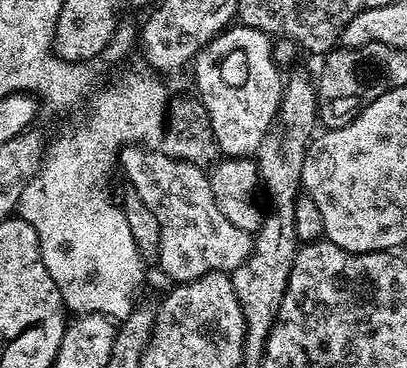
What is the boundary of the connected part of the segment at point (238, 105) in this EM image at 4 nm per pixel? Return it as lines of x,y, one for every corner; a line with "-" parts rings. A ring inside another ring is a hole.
232,25
195,55
194,66
197,97
209,112
220,151
229,158
254,155
279,111
285,85
284,75
279,75
280,67
273,59
272,39
248,26

